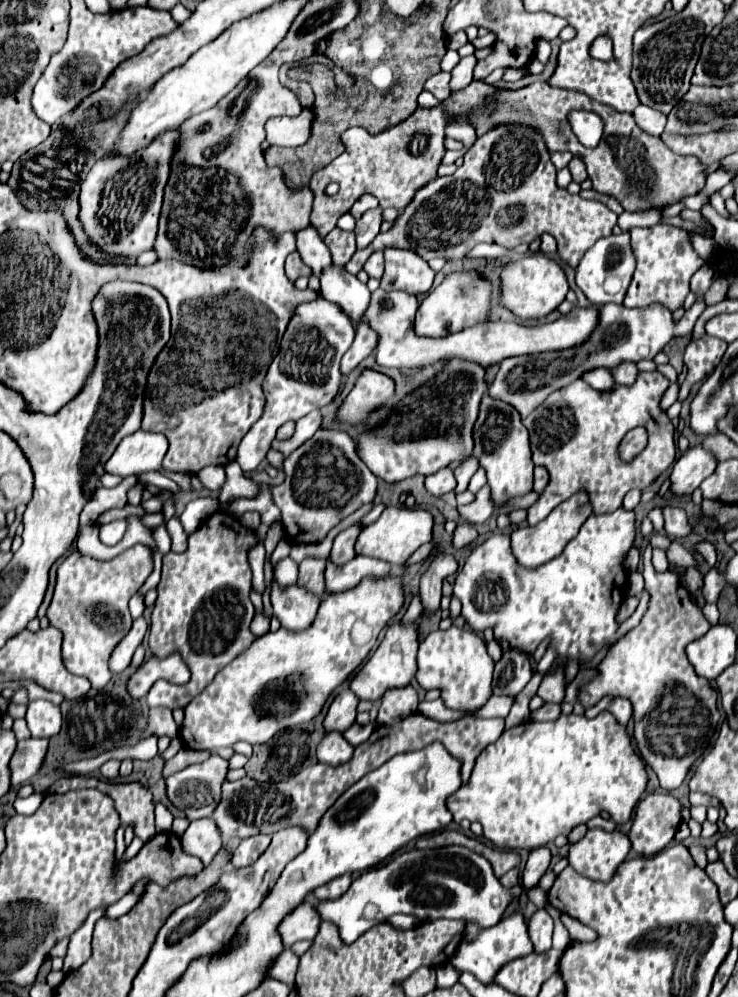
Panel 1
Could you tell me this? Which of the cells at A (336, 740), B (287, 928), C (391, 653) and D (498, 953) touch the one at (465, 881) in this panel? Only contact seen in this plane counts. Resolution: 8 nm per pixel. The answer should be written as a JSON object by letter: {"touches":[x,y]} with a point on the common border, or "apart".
{"A":"apart","B":{"touches":[318,912]},"C":"apart","D":{"touches":[494,924]}}

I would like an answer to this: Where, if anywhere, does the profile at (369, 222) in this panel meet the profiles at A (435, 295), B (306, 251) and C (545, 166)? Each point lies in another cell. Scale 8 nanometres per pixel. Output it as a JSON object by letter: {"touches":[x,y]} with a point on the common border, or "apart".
{"A":"apart","B":"apart","C":{"touches":[369,243]}}

